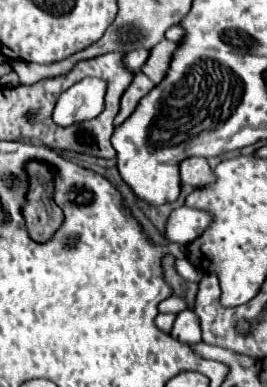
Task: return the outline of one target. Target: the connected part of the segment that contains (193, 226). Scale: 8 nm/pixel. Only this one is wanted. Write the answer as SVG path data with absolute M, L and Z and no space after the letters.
M184 205L172 211L166 225L166 237L174 243L192 243L196 237L200 237L204 229L208 229L212 221L212 213Z

